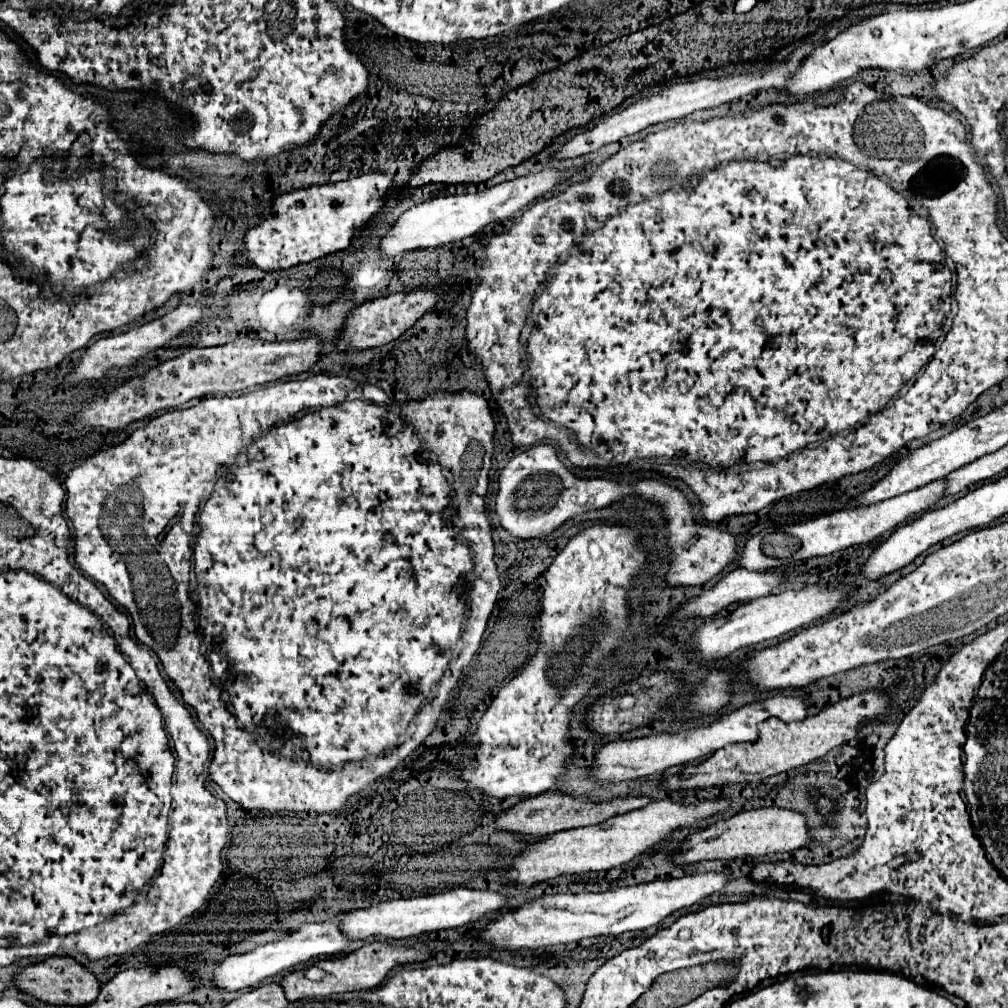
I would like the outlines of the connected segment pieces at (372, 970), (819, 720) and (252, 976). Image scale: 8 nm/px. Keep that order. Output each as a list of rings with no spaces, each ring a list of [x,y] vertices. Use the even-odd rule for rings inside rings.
[[[370,942],[350,954],[338,956],[338,958],[328,958],[328,960],[318,960],[314,966],[318,966],[324,972],[324,976],[320,980],[310,980],[306,976],[308,970],[304,968],[304,970],[286,974],[280,984],[290,1002],[296,1002],[296,1000],[308,998],[308,996],[330,996],[330,994],[344,994],[344,992],[354,992],[354,990],[368,990],[368,988],[376,988],[394,966],[406,964],[406,962],[422,962],[444,946],[446,946],[446,942],[428,942],[428,944],[416,946],[416,948],[394,948],[392,950],[392,946],[388,946],[386,942]]]
[[[862,692],[820,710],[816,716],[808,716],[802,722],[786,724],[778,718],[764,720],[758,728],[758,740],[754,744],[742,742],[742,744],[730,744],[726,748],[720,748],[698,766],[686,766],[676,774],[666,776],[662,780],[662,788],[666,792],[678,794],[688,790],[708,790],[714,786],[726,786],[736,782],[752,782],[780,772],[788,772],[790,768],[804,766],[812,760],[818,760],[826,756],[834,746],[852,740],[866,722],[874,720],[878,714],[884,714],[888,706],[890,702],[882,692]]]
[[[322,922],[322,924],[302,924],[296,932],[284,936],[282,940],[258,946],[246,954],[234,954],[228,956],[226,960],[222,960],[216,968],[214,974],[210,978],[210,984],[218,990],[218,992],[236,992],[236,990],[244,990],[244,988],[252,988],[258,982],[262,982],[264,978],[272,978],[280,972],[286,972],[290,968],[296,968],[298,964],[306,964],[312,962],[314,958],[322,958],[322,956],[336,956],[342,954],[344,950],[348,950],[352,942],[332,924],[332,922]]]

